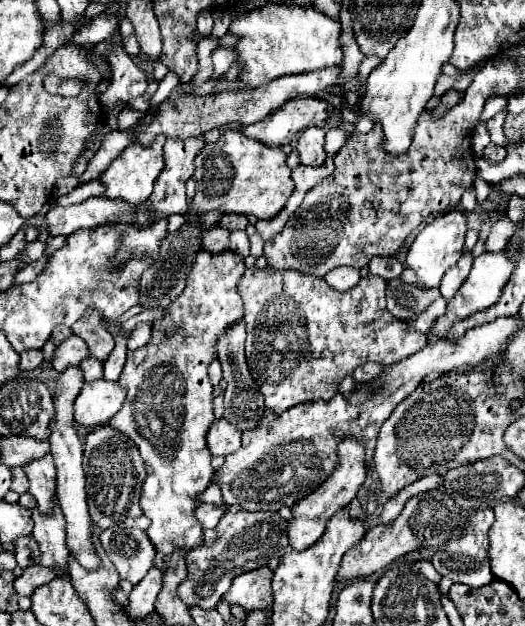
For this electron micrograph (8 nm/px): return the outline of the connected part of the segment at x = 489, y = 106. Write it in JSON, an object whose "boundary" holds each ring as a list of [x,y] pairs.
{"boundary":[[[491,97],[491,99],[485,103],[485,109],[483,109],[483,113],[481,113],[481,121],[491,119],[491,117],[497,115],[499,111],[507,111],[507,97]]]}

